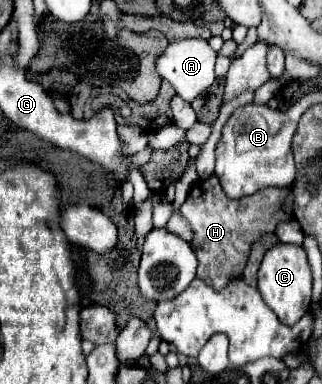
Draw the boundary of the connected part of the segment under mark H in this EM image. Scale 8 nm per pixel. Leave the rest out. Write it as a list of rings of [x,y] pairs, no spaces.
[[[211,177],[207,181],[197,181],[193,185],[187,201],[181,205],[181,213],[195,231],[191,247],[199,259],[197,277],[205,279],[205,283],[219,289],[225,287],[229,279],[239,277],[239,273],[245,269],[253,237],[265,231],[273,231],[277,223],[293,217],[293,193],[289,187],[263,189],[249,197],[229,199],[219,179]]]

